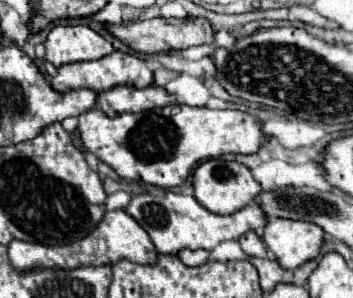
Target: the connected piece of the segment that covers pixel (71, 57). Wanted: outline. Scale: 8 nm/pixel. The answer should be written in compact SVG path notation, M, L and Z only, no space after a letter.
M55 26L45 40L47 60L63 66L83 60L99 60L113 52L113 46L87 26Z

